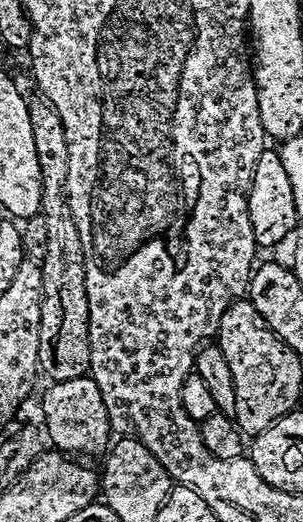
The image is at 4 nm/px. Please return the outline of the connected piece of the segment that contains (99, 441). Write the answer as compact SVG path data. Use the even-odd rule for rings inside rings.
M90 376L80 379L70 379L53 382L50 389L42 397L42 415L44 417L44 428L47 440L52 441L53 448L67 455L81 457L80 455L101 456L107 452L112 439L110 420L108 419L107 408L104 406L104 399L100 393L99 385Z

